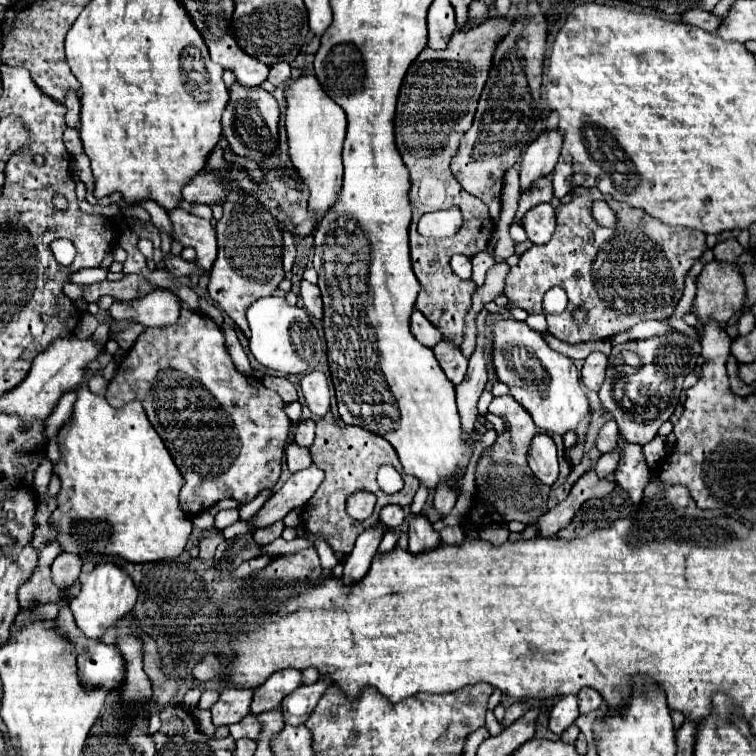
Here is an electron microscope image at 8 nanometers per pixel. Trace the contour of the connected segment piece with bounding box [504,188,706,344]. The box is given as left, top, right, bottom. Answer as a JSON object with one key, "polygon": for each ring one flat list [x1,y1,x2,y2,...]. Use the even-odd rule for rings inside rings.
{"polygon":[[574,188,574,198,568,204,560,204,556,208,556,230,548,244,532,246,520,256,520,262,510,270,506,278,504,294,508,300,522,306,528,314,542,312,542,296,548,288,560,286,568,294,568,308,558,316,546,316,548,332,566,344,578,344,588,340,606,340,616,334,628,332,632,326,644,320,666,320,674,314,678,300,682,298,684,278,692,264,706,252,706,234,690,228,674,228,668,226,640,208,632,208,628,204,616,202,610,196,604,196,596,188],[592,200,606,200,610,208,620,216,620,226,602,228,592,220,590,208],[584,306,588,310,588,320,582,326,572,322,572,308]]}

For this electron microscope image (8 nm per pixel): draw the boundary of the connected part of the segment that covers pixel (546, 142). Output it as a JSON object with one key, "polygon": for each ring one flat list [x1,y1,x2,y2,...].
{"polygon":[[558,130,540,134,528,146,520,164,520,192,526,192,538,178,554,170,560,148,562,148,562,134,558,134]]}

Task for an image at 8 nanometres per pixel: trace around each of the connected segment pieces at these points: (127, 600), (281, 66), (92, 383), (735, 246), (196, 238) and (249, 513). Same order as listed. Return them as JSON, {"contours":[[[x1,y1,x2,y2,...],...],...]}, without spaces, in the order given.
{"contours":[[[102,562,92,572,80,574,80,582,82,582,80,594,74,600,70,600,70,608,74,612,76,626,84,632,86,638,100,640,100,636,108,628,112,628,128,612,132,612,136,598,138,598,138,590,136,590,132,578,126,572,122,572,118,566,114,566,112,562]],[[278,62,270,68,270,74,268,74,268,80,274,84,274,86,286,86,290,82,290,64,288,62]],[[96,373,88,381,88,387,91,392,97,395,105,395,108,382,101,374]],[[728,238,728,240,722,240,714,246,714,258,716,262,734,262,736,264,736,258,742,254,742,246,736,238]],[[182,208,168,210,168,216,174,226,174,240,182,246,192,246,196,250,196,266,208,272,216,258,216,232,212,224]],[[264,490,262,494,258,494,258,498,254,498,250,504,240,506,240,520,252,520,252,516,256,516,256,512,262,508,262,504,268,500,270,490]]]}

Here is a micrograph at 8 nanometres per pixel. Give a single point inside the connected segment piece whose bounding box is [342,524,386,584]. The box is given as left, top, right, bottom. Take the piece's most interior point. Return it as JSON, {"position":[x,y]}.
{"position":[356,566]}

